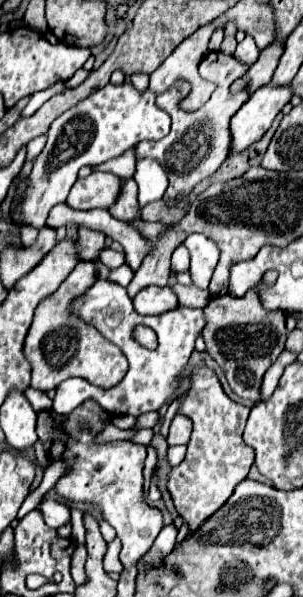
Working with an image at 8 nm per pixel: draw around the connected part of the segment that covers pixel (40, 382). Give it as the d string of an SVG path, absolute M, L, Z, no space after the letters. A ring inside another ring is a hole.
M81 260L65 278L65 282L49 298L41 300L39 306L35 308L33 324L27 332L25 346L23 346L23 354L31 364L33 388L47 392L69 376L81 376L93 382L95 386L109 388L125 376L127 360L123 352L115 344L111 344L95 326L85 324L83 320L67 312L73 296L81 296L81 292L85 292L85 288L93 284L93 280L95 280L93 264Z

